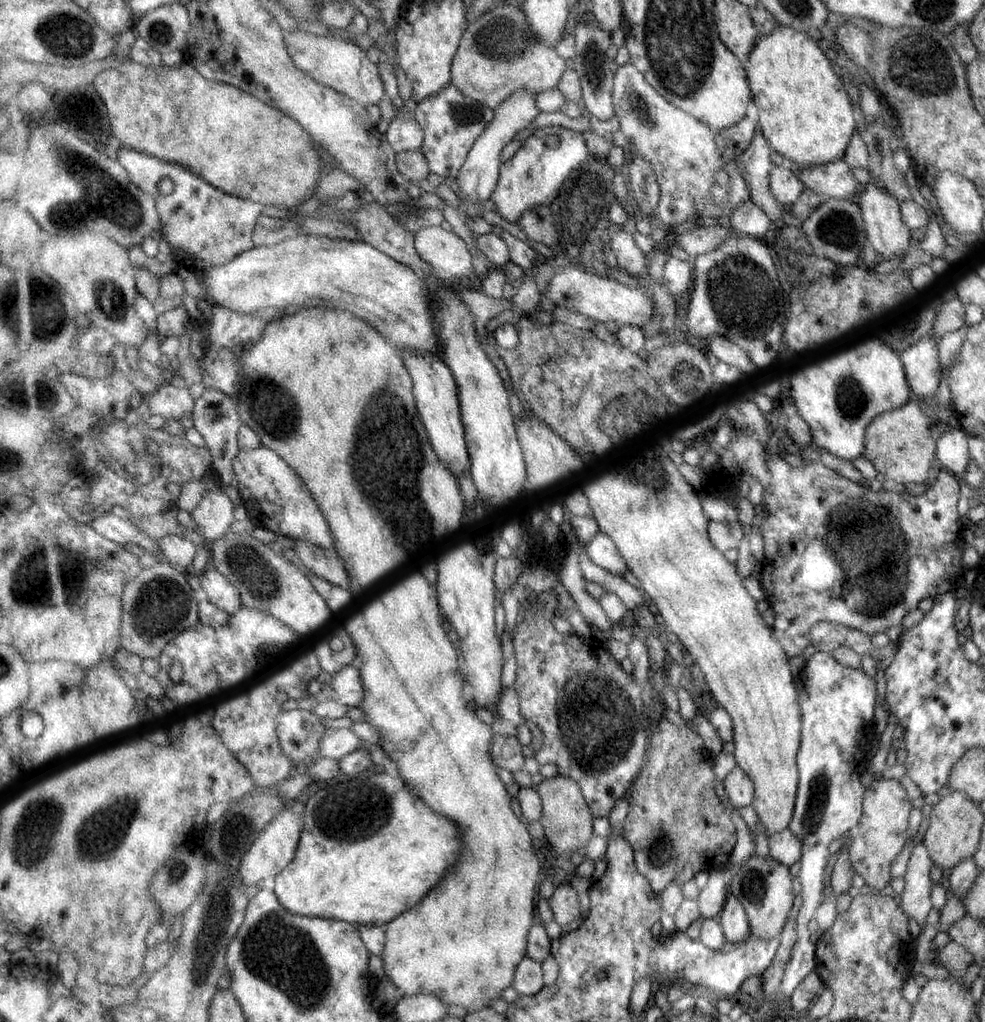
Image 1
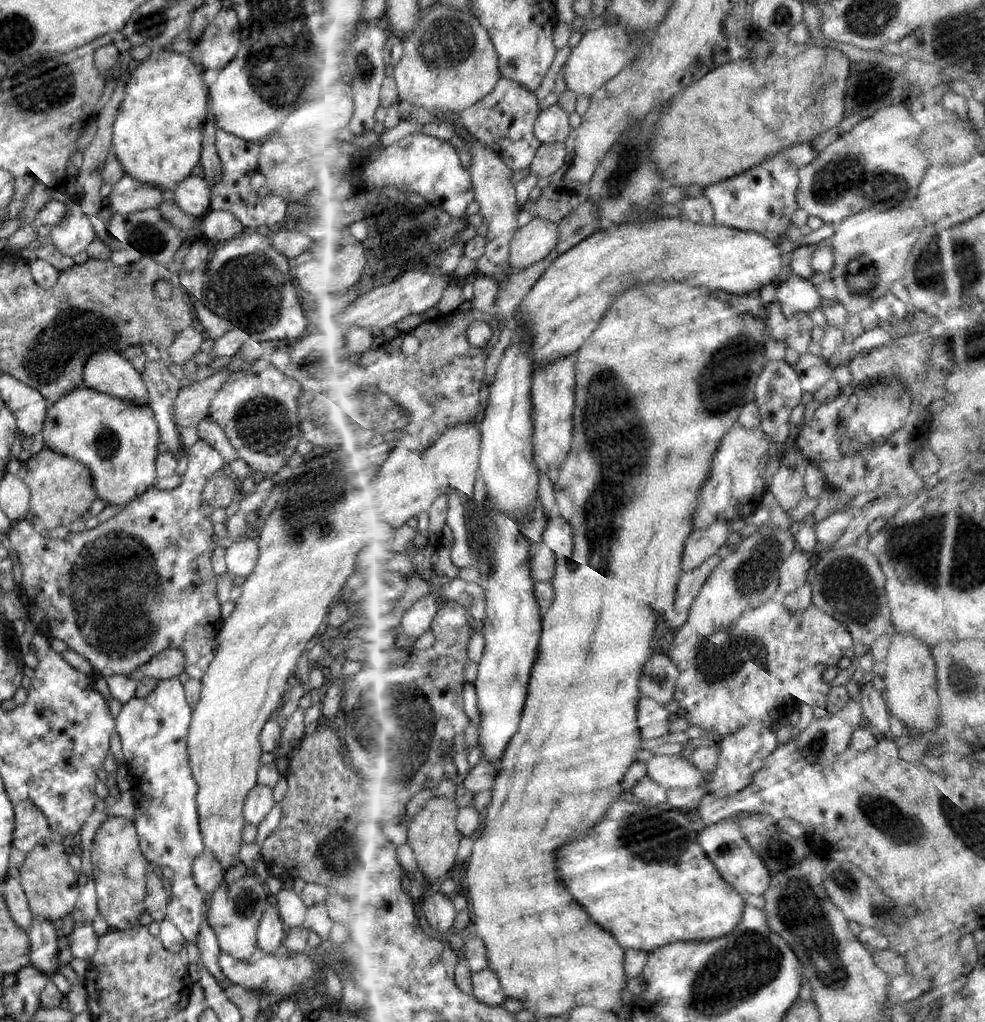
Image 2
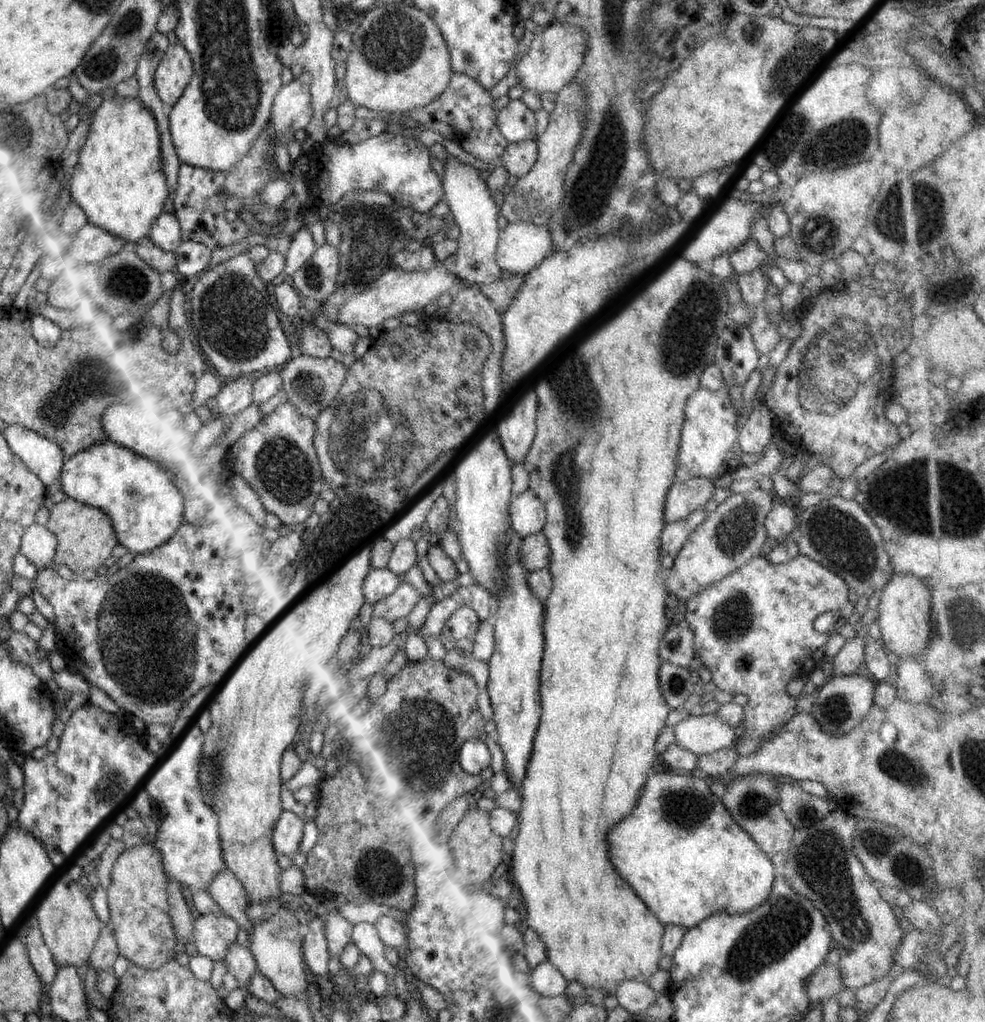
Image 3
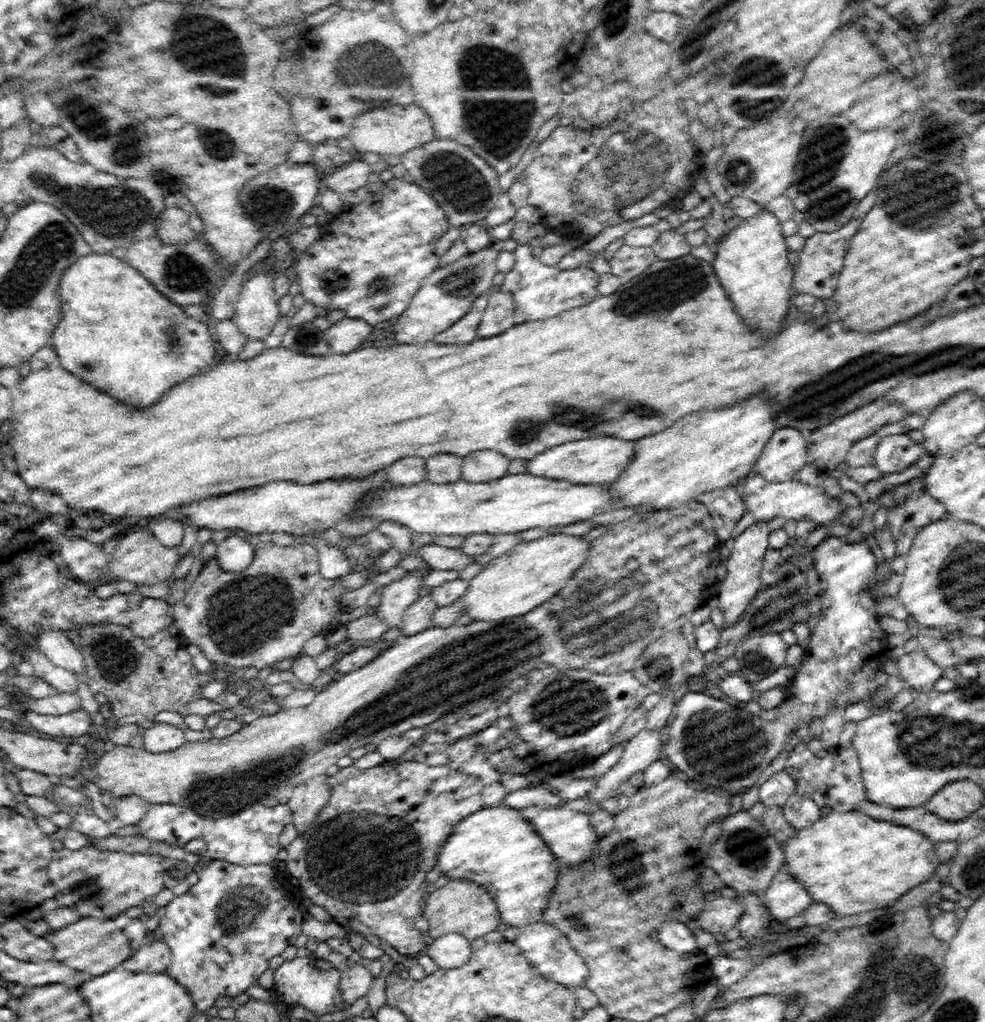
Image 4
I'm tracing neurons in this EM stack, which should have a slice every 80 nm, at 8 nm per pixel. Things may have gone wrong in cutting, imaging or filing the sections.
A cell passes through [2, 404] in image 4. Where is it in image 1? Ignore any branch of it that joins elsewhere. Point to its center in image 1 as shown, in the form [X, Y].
[420, 1009]

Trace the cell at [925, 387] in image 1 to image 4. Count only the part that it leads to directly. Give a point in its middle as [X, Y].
[542, 943]

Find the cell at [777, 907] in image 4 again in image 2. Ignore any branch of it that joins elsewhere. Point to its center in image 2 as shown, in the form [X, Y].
[130, 194]

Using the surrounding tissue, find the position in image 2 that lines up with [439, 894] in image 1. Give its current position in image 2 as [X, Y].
[566, 912]

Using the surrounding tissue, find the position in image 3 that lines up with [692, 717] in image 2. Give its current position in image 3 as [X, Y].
[710, 679]

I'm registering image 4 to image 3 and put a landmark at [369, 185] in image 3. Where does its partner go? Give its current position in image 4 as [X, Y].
[835, 604]

